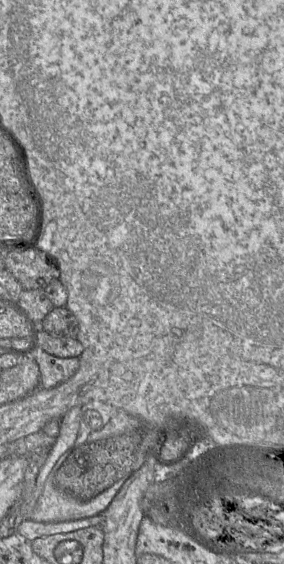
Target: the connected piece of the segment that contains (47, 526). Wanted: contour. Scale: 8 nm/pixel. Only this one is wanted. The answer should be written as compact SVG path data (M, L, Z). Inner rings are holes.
M102 515L56 523L35 522L29 518L26 518L19 525L18 533L29 541L33 541L39 537L54 535L58 533L68 533L91 526L101 527L101 525Z

